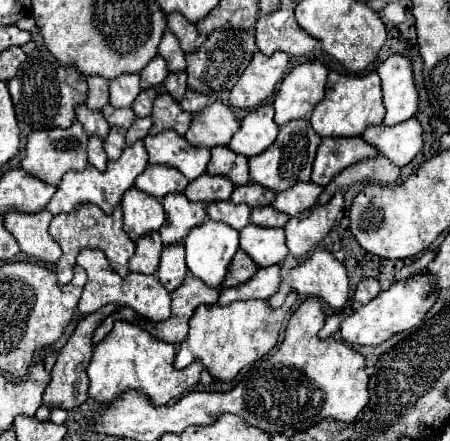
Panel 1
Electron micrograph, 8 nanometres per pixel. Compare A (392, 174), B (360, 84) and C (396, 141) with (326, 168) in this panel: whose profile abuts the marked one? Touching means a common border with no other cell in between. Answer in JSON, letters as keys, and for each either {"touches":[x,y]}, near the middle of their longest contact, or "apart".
{"A":{"touches":[348,167]},"B":{"touches":[341,137]},"C":{"touches":[370,144]}}

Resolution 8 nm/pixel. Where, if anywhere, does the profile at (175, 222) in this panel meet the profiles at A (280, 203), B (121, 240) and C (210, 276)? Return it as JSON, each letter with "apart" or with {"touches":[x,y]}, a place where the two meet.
{"A":"apart","B":"apart","C":{"touches":[194,228]}}

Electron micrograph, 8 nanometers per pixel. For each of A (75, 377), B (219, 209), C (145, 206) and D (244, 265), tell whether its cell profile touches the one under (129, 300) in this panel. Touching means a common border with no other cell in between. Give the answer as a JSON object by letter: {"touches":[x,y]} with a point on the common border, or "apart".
{"A":{"touches":[101,308]},"B":"apart","C":"apart","D":"apart"}

